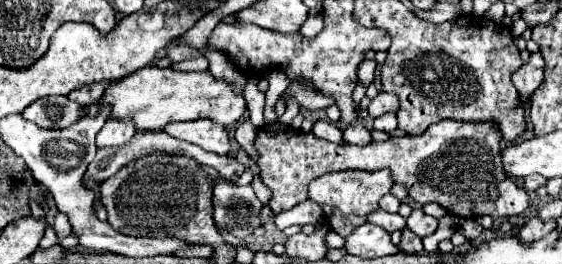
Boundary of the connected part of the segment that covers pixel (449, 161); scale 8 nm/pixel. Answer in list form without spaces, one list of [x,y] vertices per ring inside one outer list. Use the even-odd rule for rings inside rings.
[[[439,121],[427,129],[427,133],[417,137],[391,137],[383,143],[369,143],[365,147],[359,145],[335,145],[331,141],[317,139],[313,133],[303,133],[293,129],[285,123],[271,123],[263,125],[257,131],[255,147],[259,151],[259,165],[261,165],[261,179],[263,183],[273,191],[271,197],[271,211],[277,215],[281,211],[293,209],[301,201],[307,199],[307,185],[311,179],[321,177],[323,173],[331,171],[345,171],[345,169],[361,169],[361,171],[379,171],[379,169],[391,169],[393,181],[401,183],[409,189],[409,197],[419,203],[439,203],[445,207],[447,213],[455,217],[479,217],[479,215],[491,215],[493,219],[511,219],[521,215],[529,207],[529,195],[527,191],[519,189],[507,173],[503,173],[503,161],[501,161],[501,137],[491,129],[491,125],[483,123],[465,123],[465,121]]]

